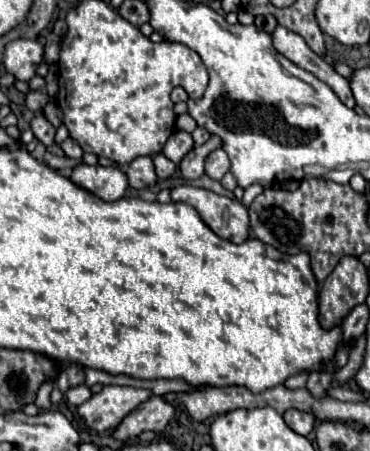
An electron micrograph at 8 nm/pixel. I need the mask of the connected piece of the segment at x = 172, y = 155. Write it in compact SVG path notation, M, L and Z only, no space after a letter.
M175 131L169 141L163 147L163 153L167 159L171 159L175 165L181 163L181 159L185 157L185 153L189 153L189 149L193 149L193 137L187 131Z

